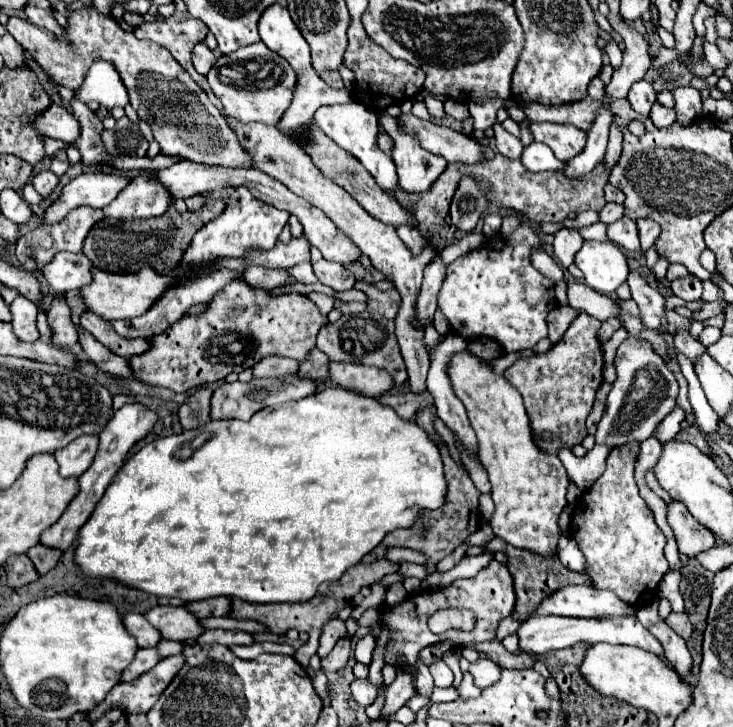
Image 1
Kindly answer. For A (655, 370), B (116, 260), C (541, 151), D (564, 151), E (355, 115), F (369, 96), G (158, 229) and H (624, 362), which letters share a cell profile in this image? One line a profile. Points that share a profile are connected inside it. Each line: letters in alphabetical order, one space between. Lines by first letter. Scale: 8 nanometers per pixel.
A H
B G
C
D
E
F

